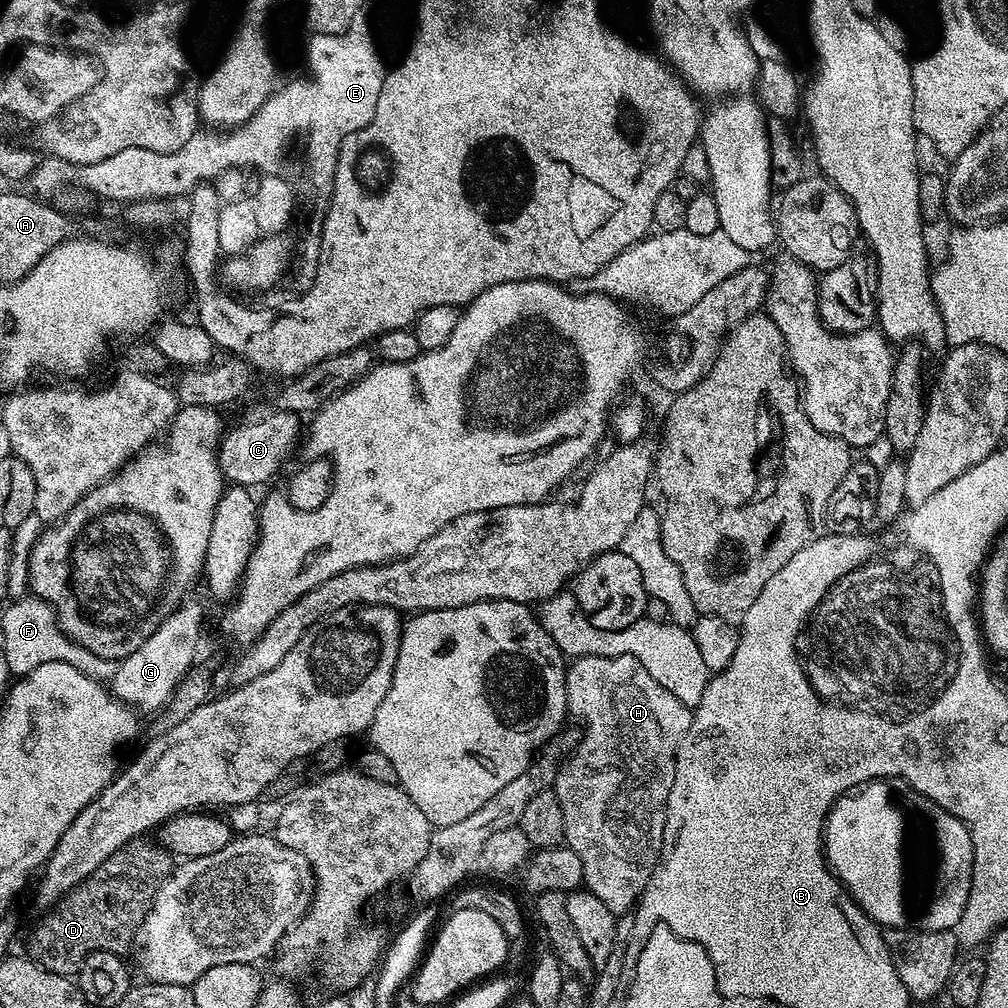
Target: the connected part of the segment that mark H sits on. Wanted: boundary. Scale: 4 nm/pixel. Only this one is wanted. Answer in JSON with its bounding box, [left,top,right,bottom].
[554,656,692,917]

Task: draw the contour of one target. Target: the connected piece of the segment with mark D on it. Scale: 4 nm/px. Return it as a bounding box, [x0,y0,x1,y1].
[28,838,174,977]

